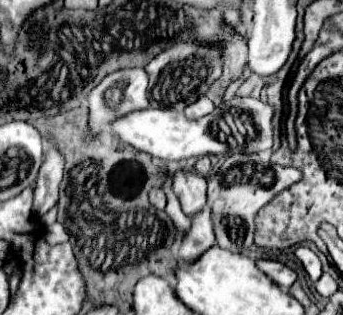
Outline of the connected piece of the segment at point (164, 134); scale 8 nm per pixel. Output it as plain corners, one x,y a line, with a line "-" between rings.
141,109
141,111
131,111
127,115
123,115
121,119
111,121
111,133
139,149
145,151
157,159
163,161
181,161
181,159
189,159
189,157
199,157
199,155
219,155
219,153
227,153
227,143
219,143
219,139
215,139
215,135
211,135
211,123
215,121
215,115
219,115
219,111
209,113
207,117
201,117
197,121
189,121
183,113
179,111
167,111
167,109

